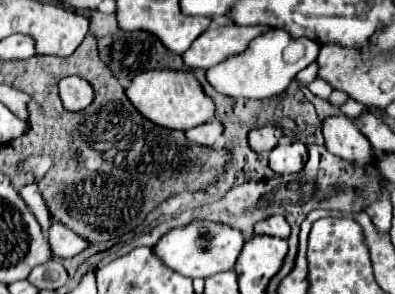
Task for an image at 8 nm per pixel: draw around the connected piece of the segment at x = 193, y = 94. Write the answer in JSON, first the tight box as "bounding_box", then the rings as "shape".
{"bounding_box":[126,69,214,131],"shape":[[[154,69],[138,73],[130,87],[126,89],[126,97],[130,103],[152,123],[158,123],[166,129],[176,131],[188,131],[192,127],[198,127],[210,119],[214,119],[214,103],[212,99],[202,91],[200,83],[192,73],[186,71],[170,71],[170,69]]]}

